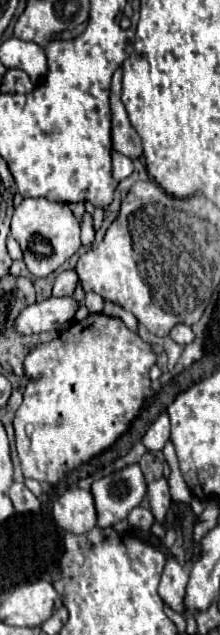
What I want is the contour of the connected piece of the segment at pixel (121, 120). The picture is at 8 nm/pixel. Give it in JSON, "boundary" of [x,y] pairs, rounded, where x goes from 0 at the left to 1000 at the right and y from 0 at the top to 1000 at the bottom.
{"boundary":[[[550,107],[514,117],[514,129],[505,129],[505,180],[514,180],[514,202],[505,202],[505,214],[514,214],[514,233],[586,249],[632,249],[650,243],[641,233],[641,217],[623,211],[623,205],[595,198],[586,186],[577,186],[577,173],[550,161]]]}

